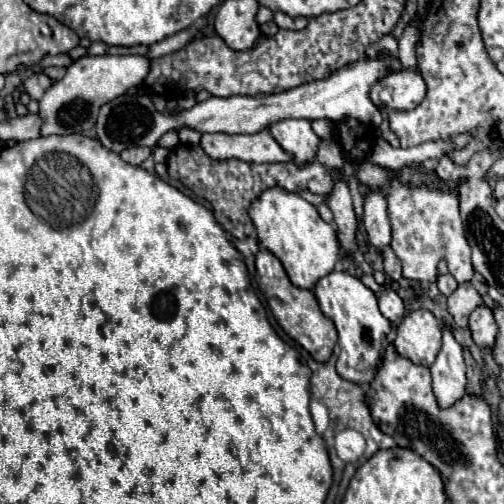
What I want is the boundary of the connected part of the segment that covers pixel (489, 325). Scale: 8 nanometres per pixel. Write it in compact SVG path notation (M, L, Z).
M479 306L469 318L469 328L479 348L493 348L497 338L497 324L495 324L491 308Z

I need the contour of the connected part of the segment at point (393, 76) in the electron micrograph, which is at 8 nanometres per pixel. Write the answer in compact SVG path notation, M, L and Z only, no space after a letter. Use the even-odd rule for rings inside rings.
M403 68L399 72L391 72L381 80L383 86L393 88L393 102L389 104L393 110L411 110L425 98L427 86L419 70Z

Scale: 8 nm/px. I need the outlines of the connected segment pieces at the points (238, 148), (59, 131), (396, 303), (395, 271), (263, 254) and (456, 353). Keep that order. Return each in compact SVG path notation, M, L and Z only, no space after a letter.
M263 128L261 132L255 134L203 134L201 138L201 148L215 160L229 160L229 158L237 158L237 160L245 160L245 162L291 162L293 156L289 156L289 152L285 152L271 136L271 132L267 128Z
M83 56L83 58L75 60L67 68L65 76L61 80L53 82L51 88L45 92L45 96L39 100L39 112L37 114L43 120L41 136L83 134L89 128L93 128L95 122L97 122L99 108L103 104L107 104L109 100L115 100L117 96L123 96L127 90L139 86L145 80L145 76L149 74L149 64L151 64L151 60L147 56Z
M383 287L381 296L379 296L379 310L385 318L391 320L393 326L397 326L403 316L405 316L405 310L403 310L403 300L397 296L397 292L393 292L391 288Z
M385 246L381 250L383 254L383 268L385 268L385 274L391 278L391 280L401 280L401 262L399 258L395 256L395 252L391 250L391 246Z
M261 248L257 252L255 266L257 266L257 284L259 284L261 292L265 294L267 304L269 304L275 320L279 322L279 326L295 342L299 342L317 362L327 362L331 352L333 352L333 346L337 344L337 330L335 330L333 322L321 312L315 294L311 290L301 290L301 288L293 286L285 274L281 260L277 260L277 256L273 256L265 248Z
M443 326L443 346L437 360L431 366L433 392L437 396L439 408L451 408L465 394L465 362L463 346L453 338L453 334Z

